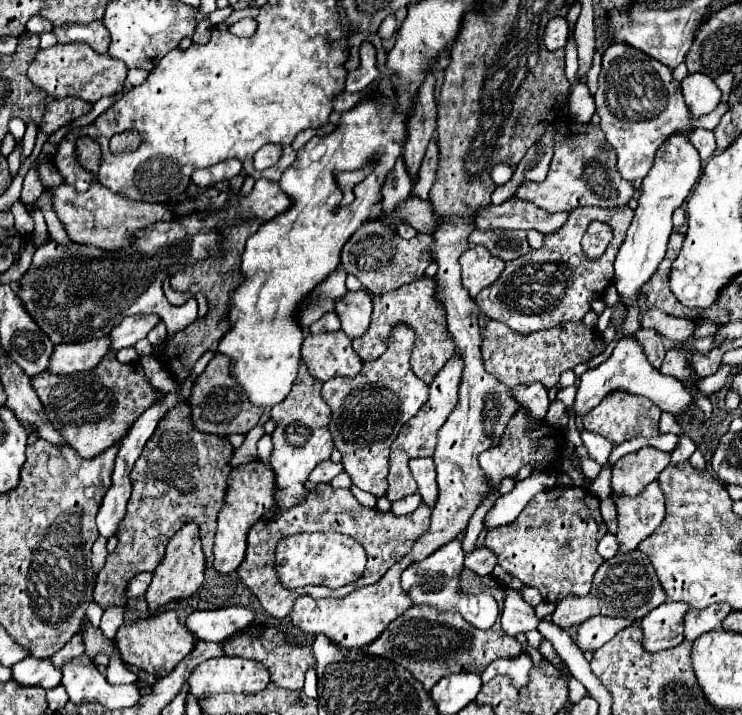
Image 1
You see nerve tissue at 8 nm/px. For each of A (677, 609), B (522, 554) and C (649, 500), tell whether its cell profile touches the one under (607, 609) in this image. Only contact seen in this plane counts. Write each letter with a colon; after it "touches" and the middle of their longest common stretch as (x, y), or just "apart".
A: touches (651, 611)
B: touches (587, 592)
C: touches (628, 551)

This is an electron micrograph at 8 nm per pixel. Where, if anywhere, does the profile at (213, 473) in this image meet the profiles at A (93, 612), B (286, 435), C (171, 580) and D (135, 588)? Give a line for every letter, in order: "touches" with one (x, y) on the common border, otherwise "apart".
A: touches (98, 604)
B: apart
C: touches (175, 534)
D: touches (133, 577)

